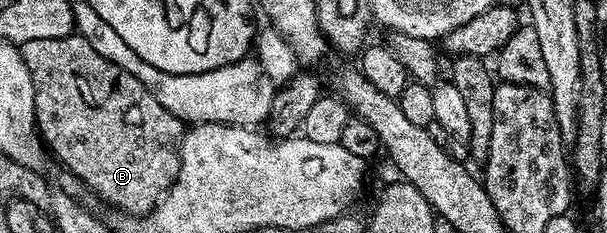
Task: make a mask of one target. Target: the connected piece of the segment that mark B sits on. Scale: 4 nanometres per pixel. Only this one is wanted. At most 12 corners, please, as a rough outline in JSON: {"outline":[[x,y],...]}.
{"outline":[[75,32],[19,51],[36,129],[113,211],[149,214],[186,129]]}

